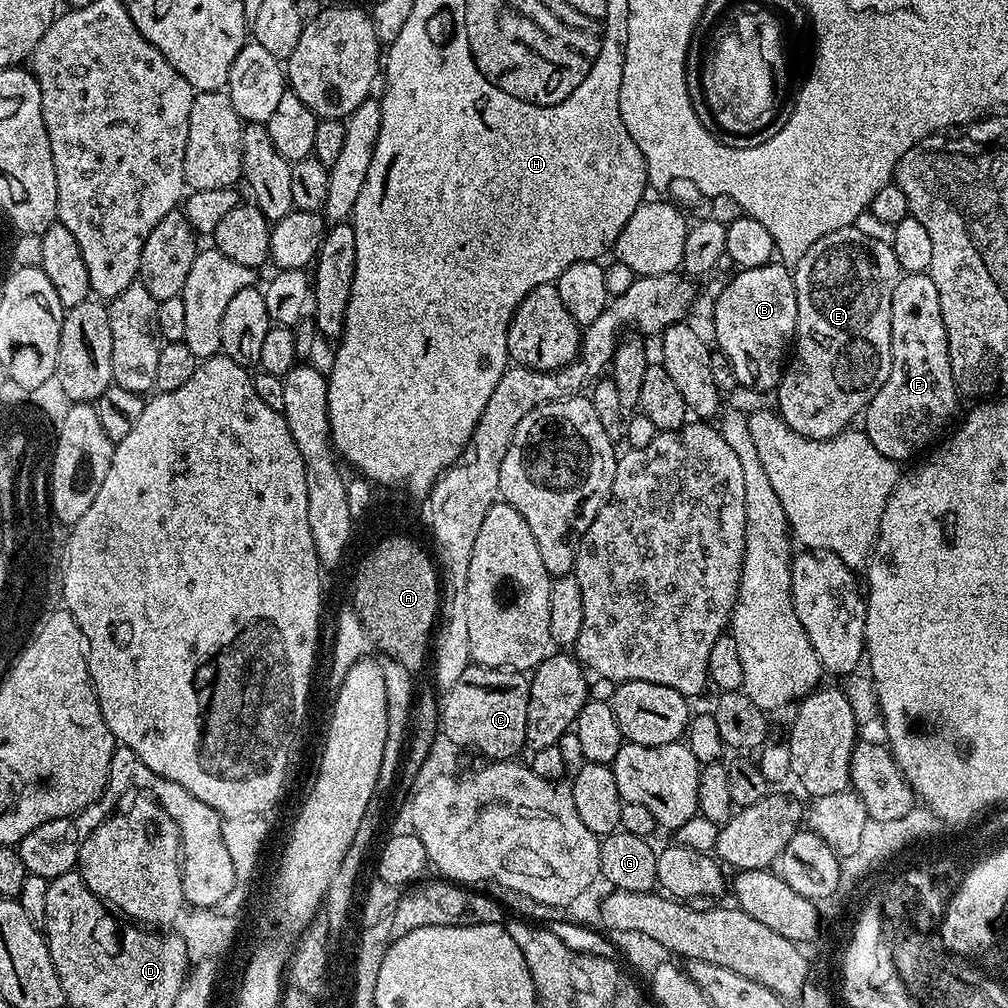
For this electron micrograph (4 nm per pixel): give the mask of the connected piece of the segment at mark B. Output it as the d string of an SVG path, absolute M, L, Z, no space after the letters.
M771 262L756 269L741 268L736 274L721 290L716 309L712 312L712 324L716 327L715 347L732 363L736 383L741 389L753 388L756 392L771 393L780 382L786 367L784 355L787 352L789 355L796 335L796 282L793 273L780 262Z

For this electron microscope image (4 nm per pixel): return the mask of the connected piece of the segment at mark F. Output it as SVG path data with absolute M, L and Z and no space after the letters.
M910 272L901 275L894 286L894 298L890 302L890 378L874 394L862 413L862 431L874 442L874 448L886 458L903 462L916 456L948 423L956 412L958 389L950 370L950 354L946 326L942 322L942 306L938 302L938 286L934 286L927 272Z

